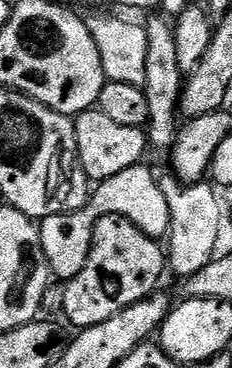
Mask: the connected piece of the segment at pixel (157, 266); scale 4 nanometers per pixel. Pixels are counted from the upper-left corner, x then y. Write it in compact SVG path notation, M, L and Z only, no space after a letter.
M106 216L96 222L92 234L91 248L88 250L87 261L80 274L70 279L62 292L61 311L75 324L75 329L91 328L100 322L108 322L112 314L120 314L128 306L145 300L159 291L158 283L162 280L162 272L167 271L167 253L157 239L146 236L132 221L120 216Z

